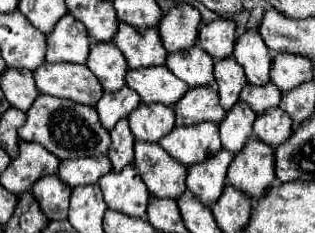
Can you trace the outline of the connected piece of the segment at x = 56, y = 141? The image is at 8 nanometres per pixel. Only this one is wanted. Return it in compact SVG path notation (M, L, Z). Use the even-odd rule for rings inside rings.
M48 94L36 96L32 108L26 114L26 122L18 128L18 136L20 140L42 144L48 152L52 152L60 160L80 156L100 156L106 154L110 146L110 134L100 124L98 112L94 108Z

